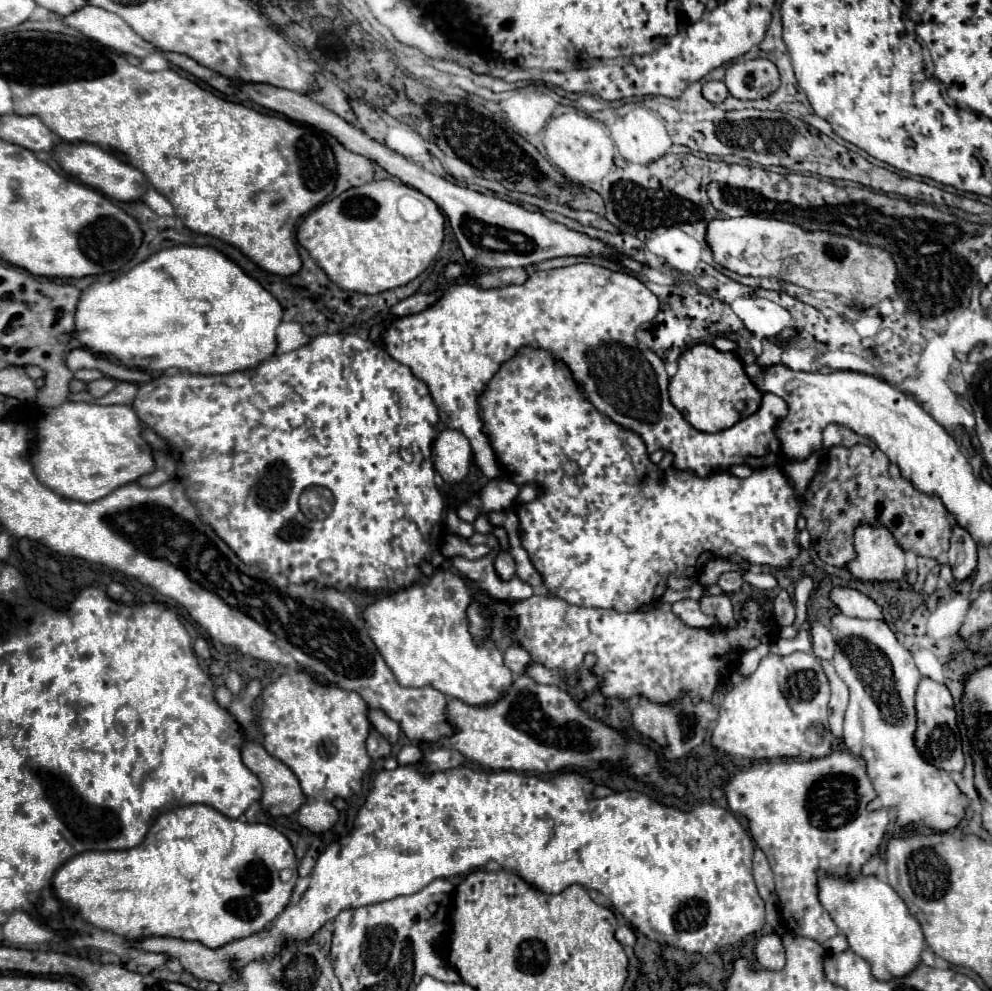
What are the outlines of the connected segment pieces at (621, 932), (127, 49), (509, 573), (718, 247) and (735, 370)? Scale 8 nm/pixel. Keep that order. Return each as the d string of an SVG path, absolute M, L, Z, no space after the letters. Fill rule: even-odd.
M622 925L622 927L616 929L616 939L618 939L622 945L634 945L634 943L636 943L634 931L632 931L628 925Z
M82 5L78 11L62 17L62 23L120 53L146 57L158 51L148 41L142 41L142 37L138 37L116 13L110 13L102 7Z
M498 553L494 567L496 567L496 571L498 571L498 575L500 575L502 579L510 579L510 577L514 577L514 573L516 573L516 563L514 563L514 559L510 557L510 553Z
M736 217L710 221L706 243L714 253L714 261L738 275L776 277L808 291L828 291L832 295L854 299L862 307L896 297L896 269L892 257L878 247L850 241L850 237L806 233L798 225L776 219Z
M700 343L680 355L678 371L670 379L670 401L692 427L716 433L752 415L760 407L762 393L750 383L736 353L722 353L712 345ZM738 403L744 403L744 409L738 409Z

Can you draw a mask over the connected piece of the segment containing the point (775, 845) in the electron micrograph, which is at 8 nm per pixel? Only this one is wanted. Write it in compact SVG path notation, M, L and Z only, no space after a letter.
M832 751L822 759L810 761L756 763L756 767L740 771L726 783L728 807L748 819L752 839L770 861L770 867L774 871L776 895L780 901L782 923L790 933L810 937L814 941L826 941L838 933L836 923L818 899L818 871L844 881L852 881L856 875L860 875L862 865L878 855L890 819L888 809L880 809L874 813L866 811L868 801L872 801L874 797L876 793L868 779L864 761L848 751Z

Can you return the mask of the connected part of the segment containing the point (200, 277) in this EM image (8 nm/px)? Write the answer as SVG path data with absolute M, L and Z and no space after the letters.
M176 245L150 255L144 263L110 283L92 283L80 297L76 309L78 341L92 353L118 357L126 367L164 371L168 367L198 375L226 375L248 371L276 351L276 327L282 321L282 307L276 297L256 279L246 275L238 263L214 247Z

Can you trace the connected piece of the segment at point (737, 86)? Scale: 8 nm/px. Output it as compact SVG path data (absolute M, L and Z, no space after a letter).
M766 59L732 63L726 69L724 83L736 99L764 99L780 87L778 69Z

